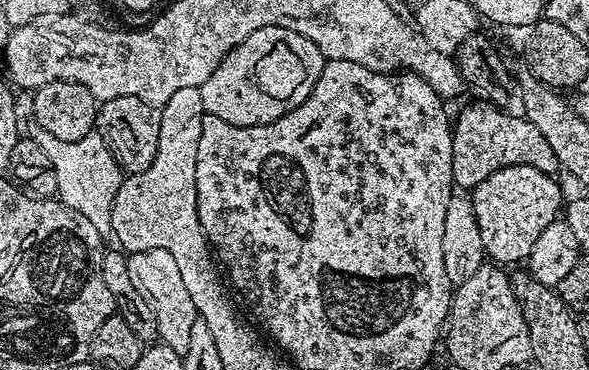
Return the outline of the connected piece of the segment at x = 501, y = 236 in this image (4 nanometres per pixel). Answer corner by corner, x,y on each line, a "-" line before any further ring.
509,166
500,172
492,172
488,180
474,187
472,201
474,203
474,215
476,224
480,226
480,240
485,257
494,264
507,264
506,262
518,262
529,259
536,240
540,240
540,232
548,228
559,217
564,206
562,190
558,187
557,177
536,172
536,168
527,166

